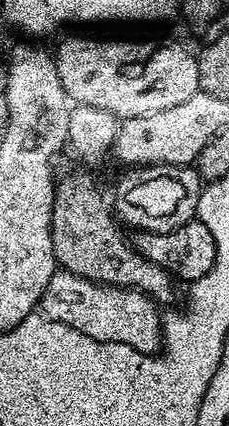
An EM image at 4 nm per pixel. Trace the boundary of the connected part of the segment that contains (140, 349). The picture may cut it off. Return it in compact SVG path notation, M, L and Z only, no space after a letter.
M58 269L43 293L41 314L60 325L68 325L101 343L128 345L139 355L157 355L162 349L162 321L153 299L129 288L107 287Z

